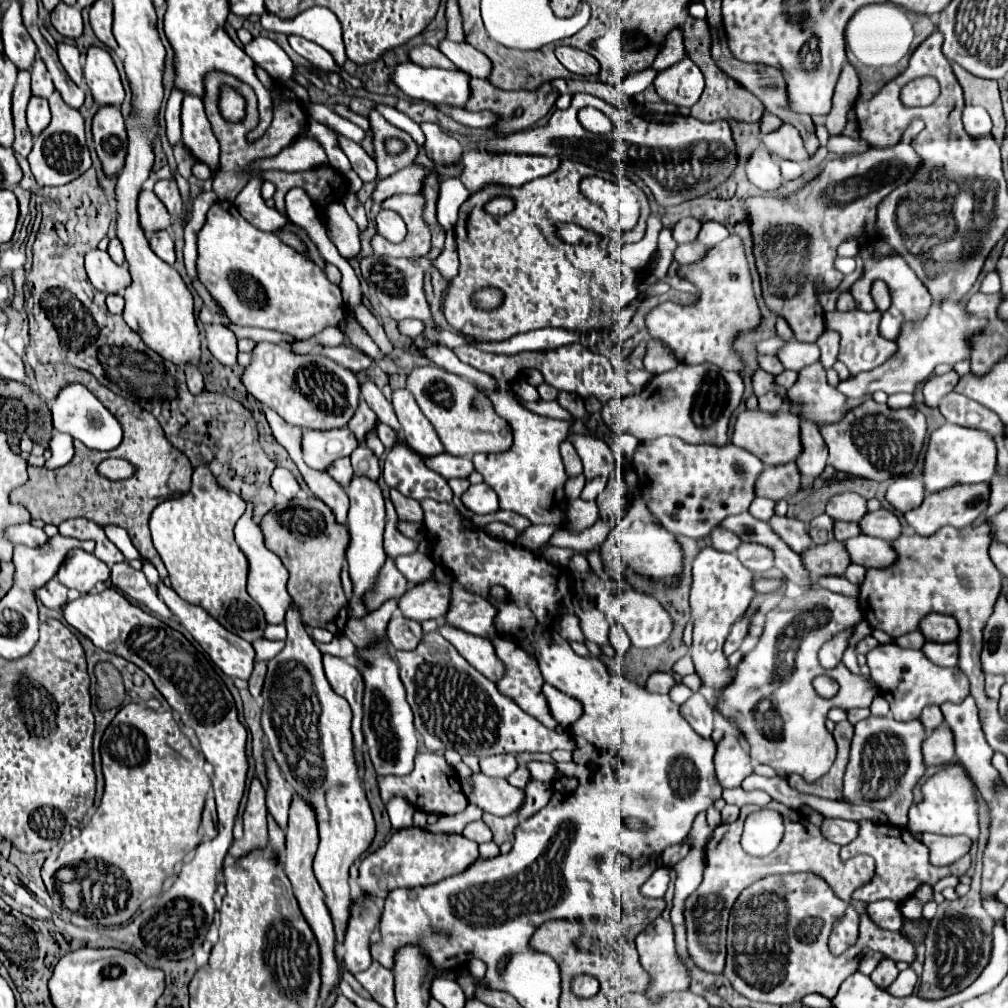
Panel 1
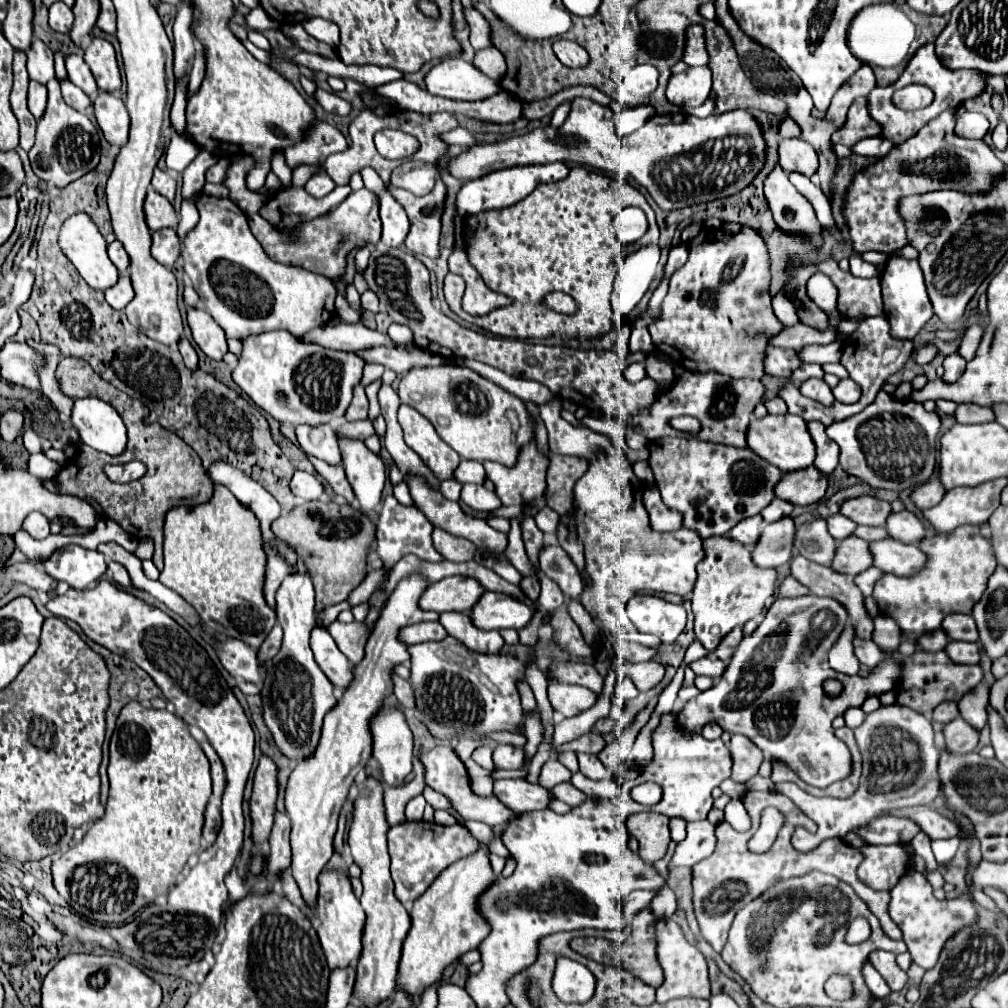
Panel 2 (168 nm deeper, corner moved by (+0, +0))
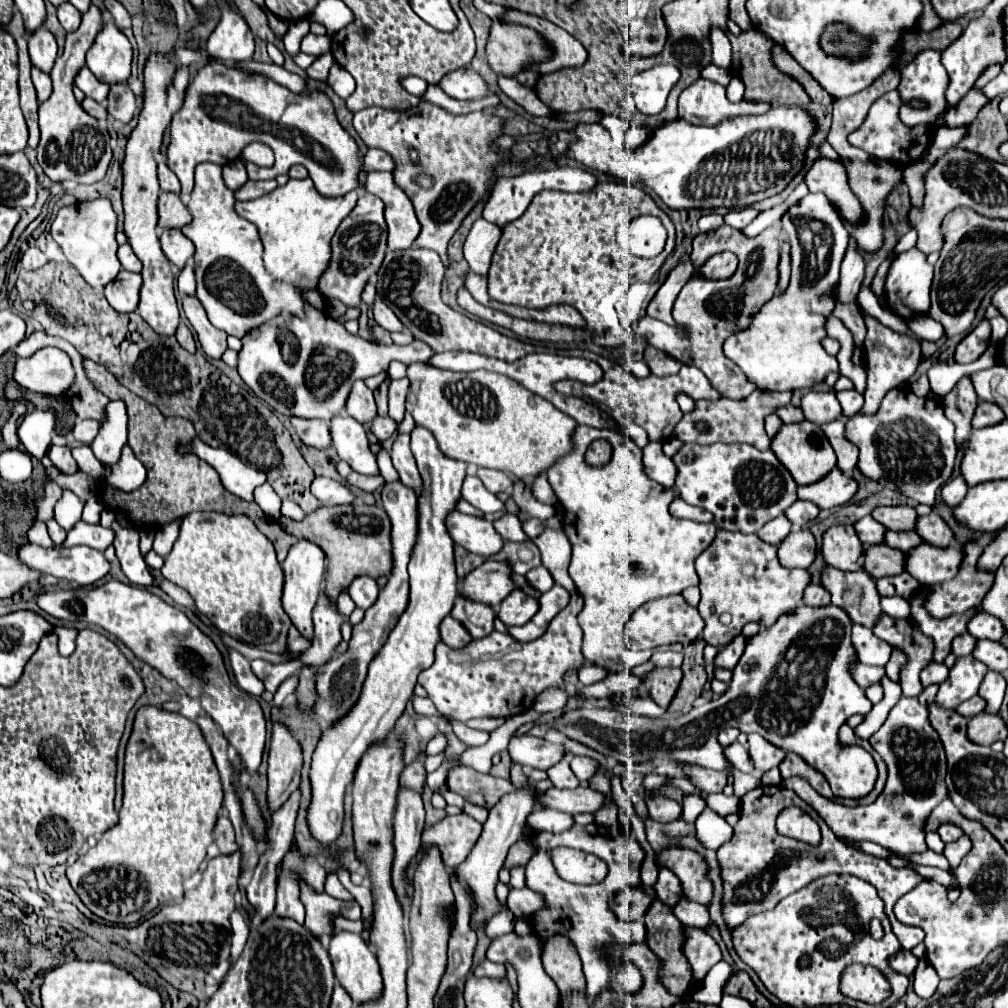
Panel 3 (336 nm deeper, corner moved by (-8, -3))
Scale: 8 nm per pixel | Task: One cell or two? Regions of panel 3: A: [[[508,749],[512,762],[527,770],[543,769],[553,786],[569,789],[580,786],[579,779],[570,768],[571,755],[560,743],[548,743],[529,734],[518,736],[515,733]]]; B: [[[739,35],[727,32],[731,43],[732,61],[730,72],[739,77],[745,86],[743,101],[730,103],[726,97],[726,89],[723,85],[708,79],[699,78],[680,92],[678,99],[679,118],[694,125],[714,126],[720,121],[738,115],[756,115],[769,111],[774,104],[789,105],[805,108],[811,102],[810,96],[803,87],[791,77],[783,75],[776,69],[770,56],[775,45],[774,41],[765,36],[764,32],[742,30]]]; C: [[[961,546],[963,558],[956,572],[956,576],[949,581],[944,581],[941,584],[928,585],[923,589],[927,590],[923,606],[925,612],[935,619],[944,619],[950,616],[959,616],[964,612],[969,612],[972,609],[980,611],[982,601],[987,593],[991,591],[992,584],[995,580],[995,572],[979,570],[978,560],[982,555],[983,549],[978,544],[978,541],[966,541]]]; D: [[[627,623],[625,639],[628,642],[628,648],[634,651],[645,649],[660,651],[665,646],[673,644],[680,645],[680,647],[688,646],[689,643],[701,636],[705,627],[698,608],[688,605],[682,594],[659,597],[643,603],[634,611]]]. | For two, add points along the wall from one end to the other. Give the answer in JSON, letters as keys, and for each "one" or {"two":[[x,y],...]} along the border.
{"A":{"two":[[567,752],[556,764],[545,770]]},"B":{"two":[[743,101],[761,101],[770,106]]},"C":"one","D":"one"}

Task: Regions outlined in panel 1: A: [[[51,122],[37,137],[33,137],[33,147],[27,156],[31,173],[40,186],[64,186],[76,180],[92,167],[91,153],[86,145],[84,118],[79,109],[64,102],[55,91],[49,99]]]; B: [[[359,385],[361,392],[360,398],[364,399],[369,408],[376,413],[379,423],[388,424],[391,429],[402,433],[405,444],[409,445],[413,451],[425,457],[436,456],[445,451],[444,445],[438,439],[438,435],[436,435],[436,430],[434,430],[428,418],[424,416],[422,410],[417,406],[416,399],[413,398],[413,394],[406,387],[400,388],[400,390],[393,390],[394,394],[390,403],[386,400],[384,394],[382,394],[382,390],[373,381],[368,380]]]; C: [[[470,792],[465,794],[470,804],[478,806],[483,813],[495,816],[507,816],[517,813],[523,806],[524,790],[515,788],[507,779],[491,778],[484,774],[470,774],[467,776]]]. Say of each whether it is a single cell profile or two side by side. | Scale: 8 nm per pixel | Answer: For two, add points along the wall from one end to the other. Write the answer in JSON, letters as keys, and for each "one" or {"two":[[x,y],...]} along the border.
{"A":"one","B":{"two":[[391,403],[396,418],[401,432]]},"C":"one"}

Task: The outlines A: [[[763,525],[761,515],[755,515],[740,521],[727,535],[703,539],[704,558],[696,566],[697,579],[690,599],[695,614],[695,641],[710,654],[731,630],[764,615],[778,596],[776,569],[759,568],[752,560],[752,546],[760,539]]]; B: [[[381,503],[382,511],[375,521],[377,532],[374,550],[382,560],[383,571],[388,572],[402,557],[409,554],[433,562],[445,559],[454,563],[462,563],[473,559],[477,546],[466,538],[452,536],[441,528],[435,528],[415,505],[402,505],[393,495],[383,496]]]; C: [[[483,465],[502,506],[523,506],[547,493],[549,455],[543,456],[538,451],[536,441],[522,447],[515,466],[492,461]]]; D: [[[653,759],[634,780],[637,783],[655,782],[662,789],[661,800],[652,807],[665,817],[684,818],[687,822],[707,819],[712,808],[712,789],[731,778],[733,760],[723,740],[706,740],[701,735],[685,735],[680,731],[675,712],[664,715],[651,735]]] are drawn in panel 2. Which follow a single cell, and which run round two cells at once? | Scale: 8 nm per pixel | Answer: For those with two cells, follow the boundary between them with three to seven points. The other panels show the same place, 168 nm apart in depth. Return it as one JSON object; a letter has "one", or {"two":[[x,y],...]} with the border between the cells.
{"A":{"two":[[727,534],[729,537],[747,546],[751,546]]},"B":{"two":[[434,527],[431,534],[432,545],[443,558]]},"C":"one","D":"one"}

